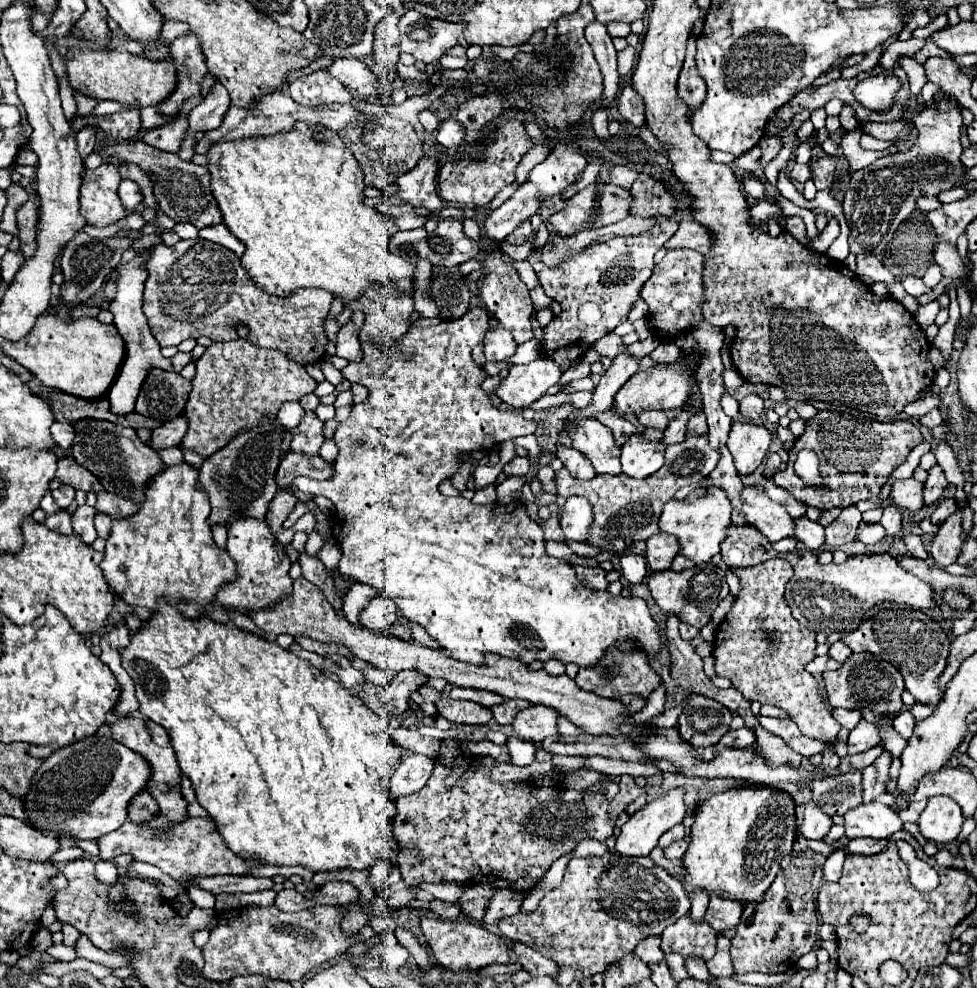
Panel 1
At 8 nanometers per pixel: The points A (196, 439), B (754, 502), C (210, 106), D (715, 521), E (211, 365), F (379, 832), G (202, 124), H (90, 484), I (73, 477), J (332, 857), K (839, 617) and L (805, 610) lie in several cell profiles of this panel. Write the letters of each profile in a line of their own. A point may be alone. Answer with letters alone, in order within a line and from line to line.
A E
B
C G
D
F J
H I
K L

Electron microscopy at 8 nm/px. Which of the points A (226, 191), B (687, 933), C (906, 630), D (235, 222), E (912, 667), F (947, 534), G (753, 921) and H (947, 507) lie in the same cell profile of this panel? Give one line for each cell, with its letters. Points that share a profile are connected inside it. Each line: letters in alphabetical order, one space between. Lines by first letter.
A D
B
C E
F
G
H

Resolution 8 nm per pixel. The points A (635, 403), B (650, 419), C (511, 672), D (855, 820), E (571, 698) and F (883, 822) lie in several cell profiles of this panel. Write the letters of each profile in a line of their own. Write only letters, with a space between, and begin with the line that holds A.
A
B
C E
D F

